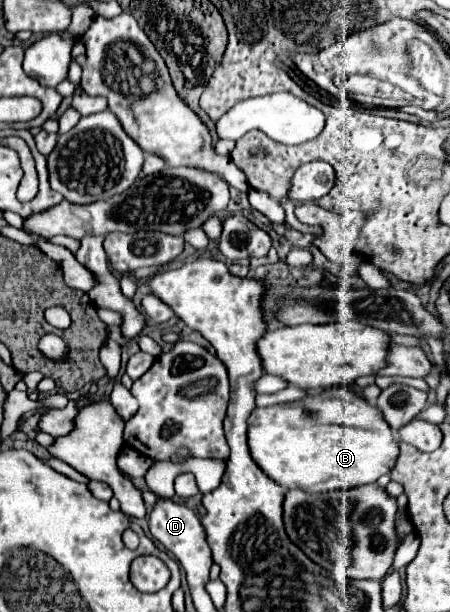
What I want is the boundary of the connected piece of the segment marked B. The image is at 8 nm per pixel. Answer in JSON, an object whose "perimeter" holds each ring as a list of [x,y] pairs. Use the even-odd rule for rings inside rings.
{"perimeter":[[[341,386],[325,390],[325,400],[321,400],[321,392],[315,392],[311,396],[305,396],[299,402],[293,404],[277,404],[283,408],[255,408],[249,416],[249,448],[253,460],[259,464],[259,468],[273,478],[283,488],[301,488],[305,492],[327,492],[327,490],[349,490],[355,486],[371,484],[379,476],[389,474],[395,466],[395,460],[399,456],[397,442],[393,438],[393,432],[389,424],[385,422],[381,410],[377,406],[371,406],[355,392],[349,392]],[[361,412],[373,412],[373,420],[363,426],[349,426],[349,424],[361,424],[357,416]]]}

